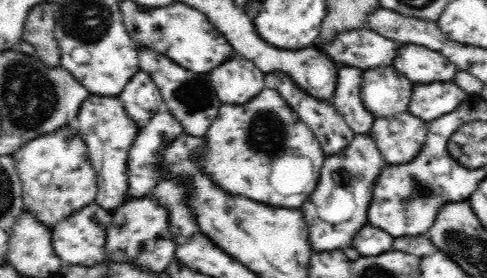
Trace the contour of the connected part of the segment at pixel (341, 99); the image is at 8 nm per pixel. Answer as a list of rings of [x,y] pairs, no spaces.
[[[339,65],[337,84],[332,102],[356,134],[368,134],[375,117],[364,107],[361,98],[363,70],[352,66]]]

